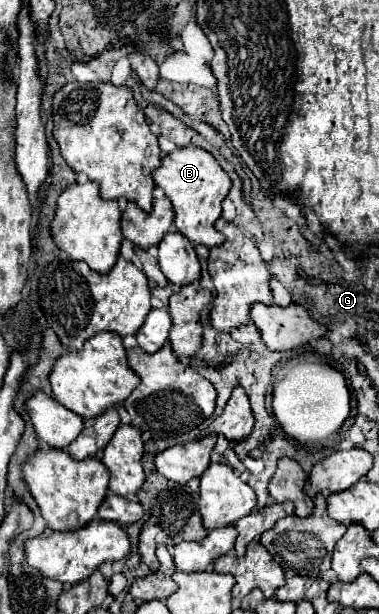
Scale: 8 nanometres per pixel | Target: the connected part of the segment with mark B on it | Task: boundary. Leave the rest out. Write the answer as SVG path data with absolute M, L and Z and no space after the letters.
M186 146L162 158L162 166L154 172L154 182L166 194L174 208L174 226L192 244L204 244L206 248L222 246L224 236L214 228L214 222L222 214L222 202L230 192L230 178L210 152Z

